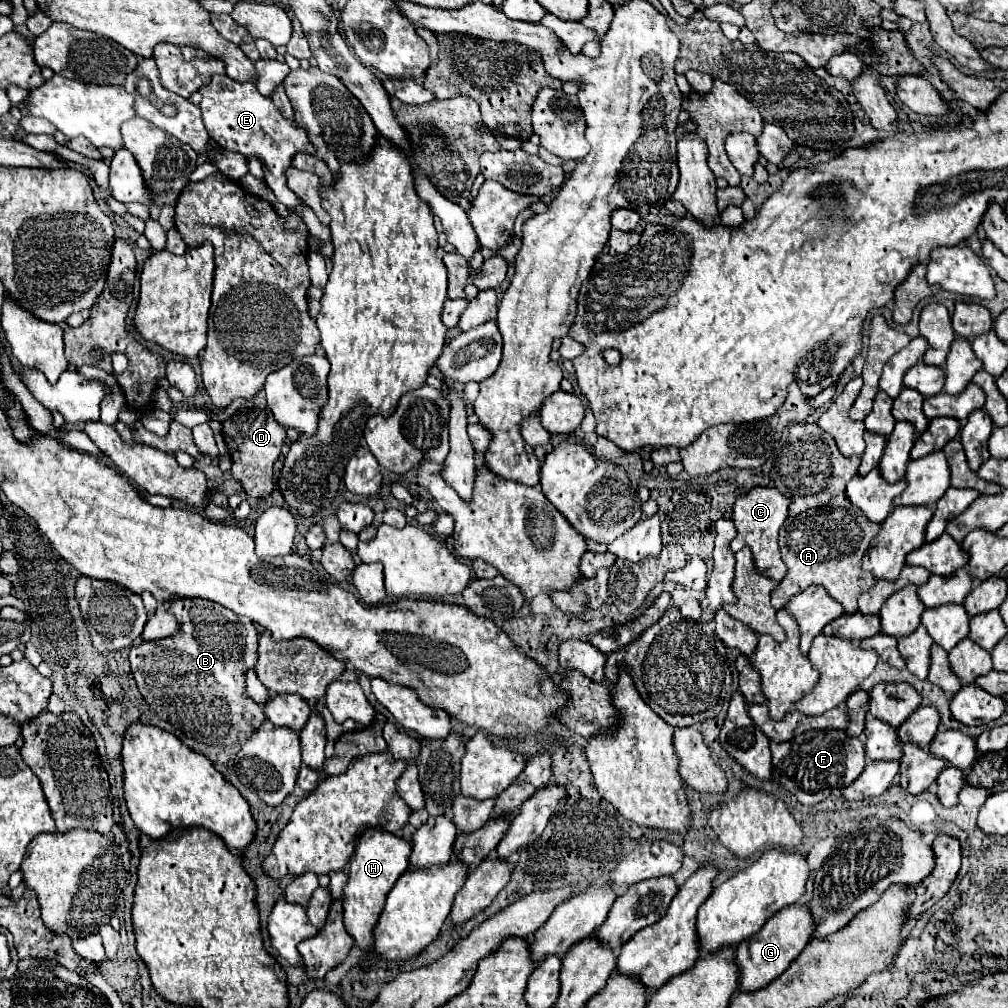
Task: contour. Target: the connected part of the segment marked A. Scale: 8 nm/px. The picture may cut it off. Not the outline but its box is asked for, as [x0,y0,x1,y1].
[772,495,880,613]

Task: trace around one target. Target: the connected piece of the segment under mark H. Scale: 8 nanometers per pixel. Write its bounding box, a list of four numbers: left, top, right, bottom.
[344,829,412,953]

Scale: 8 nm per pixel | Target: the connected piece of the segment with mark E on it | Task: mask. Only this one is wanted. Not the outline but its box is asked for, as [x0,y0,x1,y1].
[200,75,314,209]

